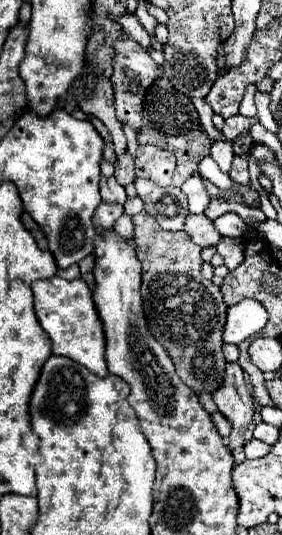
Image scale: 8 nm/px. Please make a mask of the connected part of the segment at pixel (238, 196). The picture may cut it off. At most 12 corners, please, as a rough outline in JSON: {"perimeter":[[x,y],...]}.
{"perimeter":[[200,176],[210,198],[226,198],[244,206],[258,206],[260,194],[250,184],[234,182],[220,190]]}

